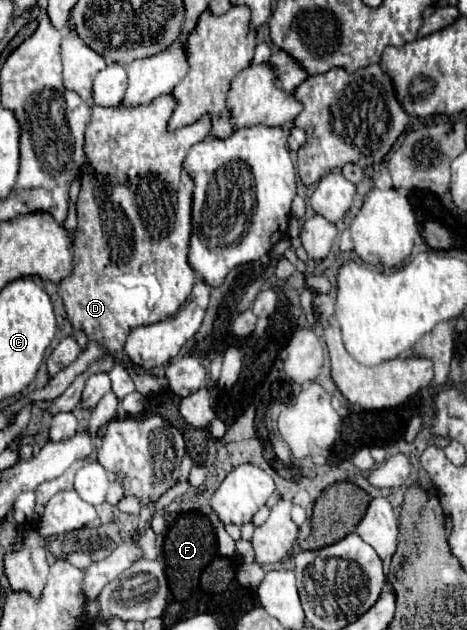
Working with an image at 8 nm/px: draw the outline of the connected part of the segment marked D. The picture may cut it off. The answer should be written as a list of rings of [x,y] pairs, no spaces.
[[[162,95],[144,107],[94,107],[92,121],[86,127],[84,151],[90,173],[82,179],[76,205],[78,229],[74,241],[74,269],[60,283],[58,295],[64,301],[72,327],[84,331],[90,341],[98,341],[106,353],[122,353],[132,329],[174,315],[188,299],[196,281],[196,273],[188,267],[192,179],[184,175],[182,161],[194,143],[210,135],[210,115],[204,115],[194,125],[168,131],[166,123],[172,115],[172,107],[176,107],[172,95]]]

